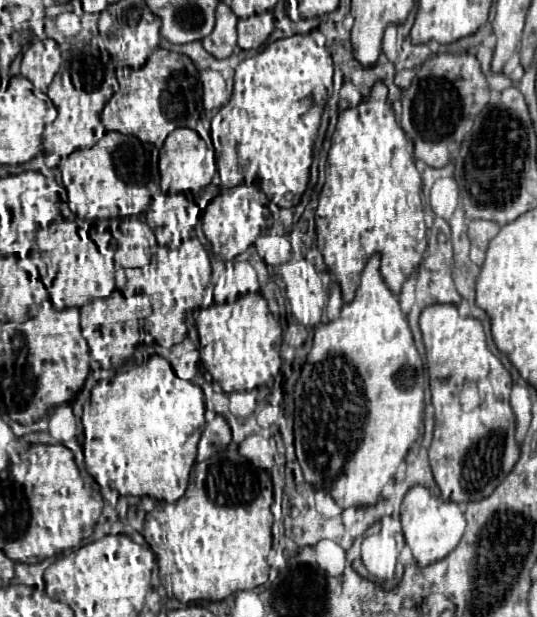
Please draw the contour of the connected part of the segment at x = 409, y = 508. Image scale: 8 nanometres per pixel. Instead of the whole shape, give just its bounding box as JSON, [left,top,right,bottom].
[401,487,465,567]

